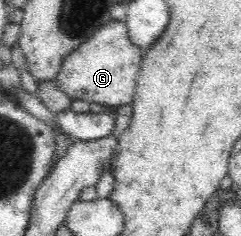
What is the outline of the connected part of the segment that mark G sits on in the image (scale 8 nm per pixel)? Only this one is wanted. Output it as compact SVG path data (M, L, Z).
M112 19L88 41L73 49L61 64L55 80L72 101L82 99L116 109L133 100L143 55L141 49L129 39L125 21Z

